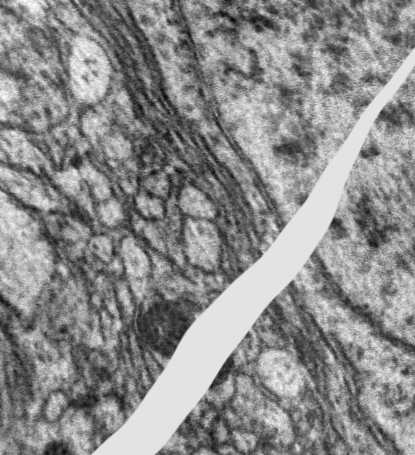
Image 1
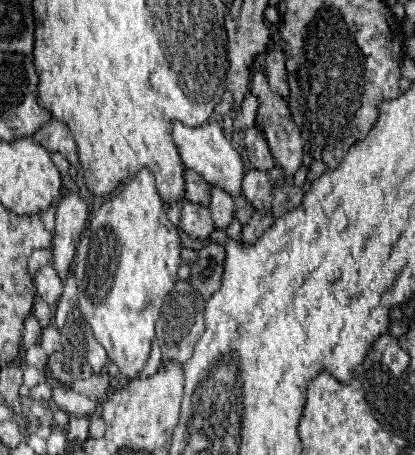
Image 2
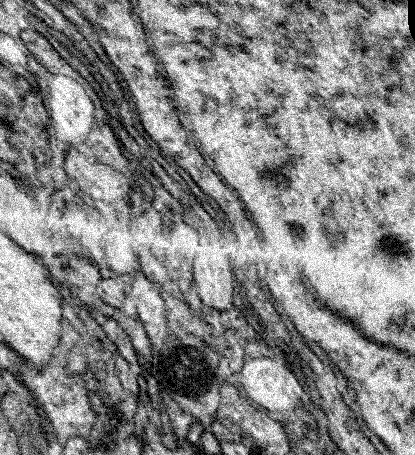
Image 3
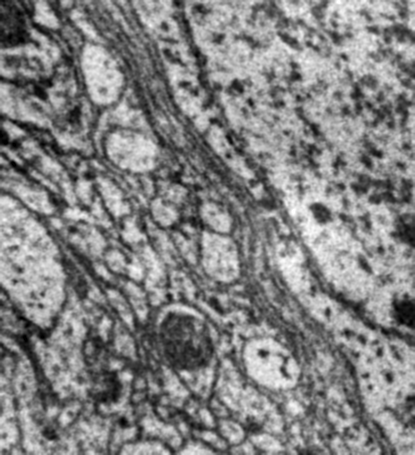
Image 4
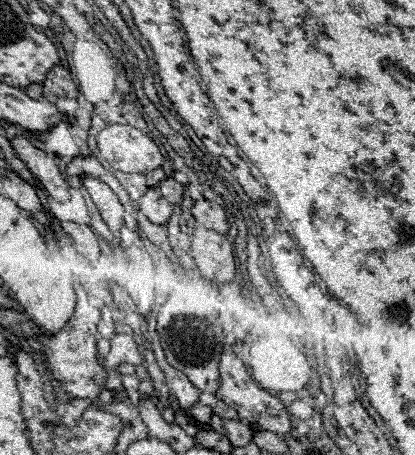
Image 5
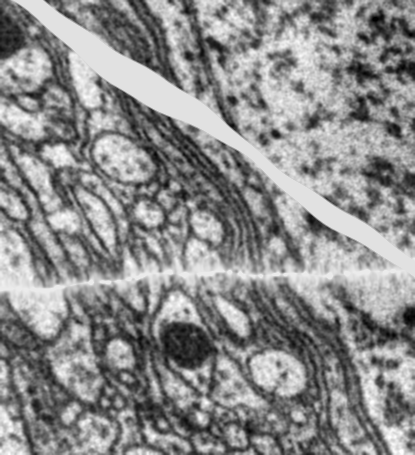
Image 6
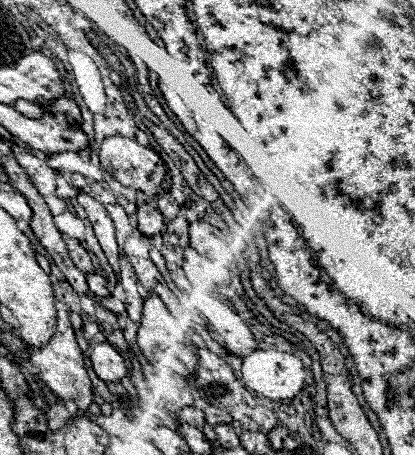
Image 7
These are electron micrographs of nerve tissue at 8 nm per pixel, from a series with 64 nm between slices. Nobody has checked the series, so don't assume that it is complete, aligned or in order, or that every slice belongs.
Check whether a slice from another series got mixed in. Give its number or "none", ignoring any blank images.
2

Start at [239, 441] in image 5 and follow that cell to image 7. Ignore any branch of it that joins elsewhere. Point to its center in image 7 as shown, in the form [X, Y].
[226, 434]

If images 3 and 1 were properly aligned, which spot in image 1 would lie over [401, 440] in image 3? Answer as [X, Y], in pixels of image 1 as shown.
[400, 431]

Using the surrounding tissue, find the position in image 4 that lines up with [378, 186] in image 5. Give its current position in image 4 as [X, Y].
[385, 187]

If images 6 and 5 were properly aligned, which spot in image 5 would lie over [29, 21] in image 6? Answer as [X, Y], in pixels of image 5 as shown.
[35, 12]

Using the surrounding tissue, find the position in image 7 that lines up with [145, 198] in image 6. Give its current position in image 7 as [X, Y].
[147, 206]

